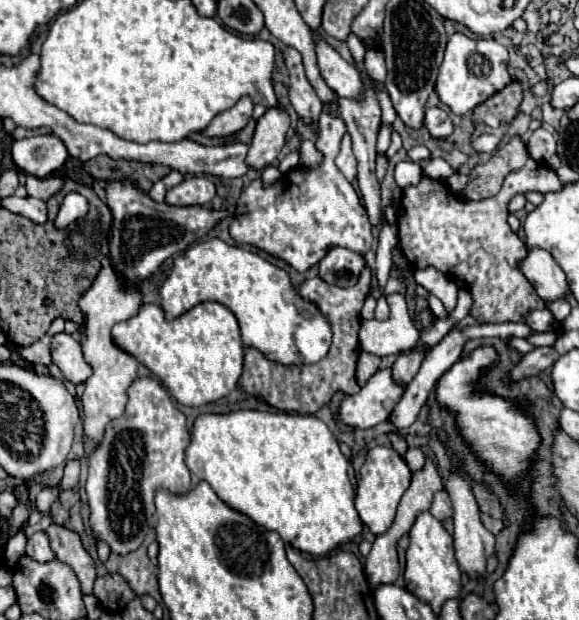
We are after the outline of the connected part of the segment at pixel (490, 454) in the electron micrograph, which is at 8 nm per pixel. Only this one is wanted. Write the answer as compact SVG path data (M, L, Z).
M479 347L467 359L457 361L437 385L437 399L441 405L449 407L457 415L457 425L461 427L463 439L473 447L477 457L485 461L491 471L499 473L513 485L519 485L519 473L531 463L531 455L539 447L539 433L531 417L519 409L517 403L505 401L491 393L477 391L477 379L495 361L497 353L493 347Z

